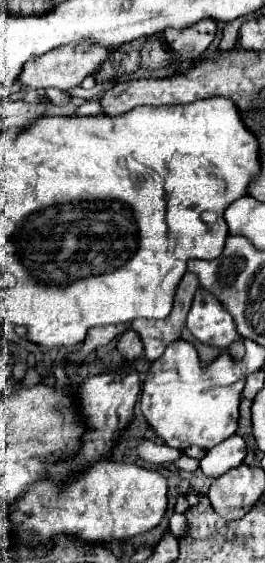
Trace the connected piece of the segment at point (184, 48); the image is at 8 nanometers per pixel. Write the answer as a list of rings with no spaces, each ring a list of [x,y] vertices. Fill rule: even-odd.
[[[202,19],[202,23],[194,27],[184,27],[182,31],[164,31],[164,37],[174,53],[186,59],[194,59],[210,47],[216,33],[218,23],[214,23],[214,19]]]

